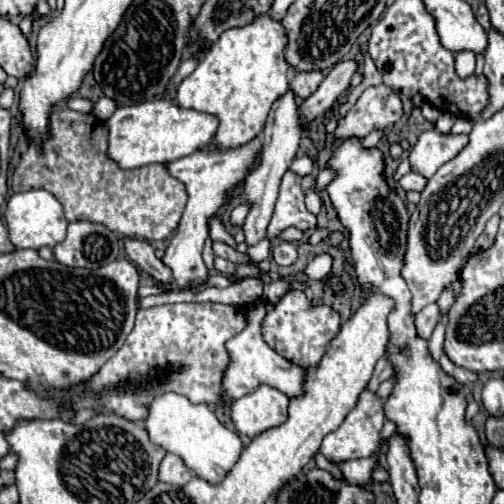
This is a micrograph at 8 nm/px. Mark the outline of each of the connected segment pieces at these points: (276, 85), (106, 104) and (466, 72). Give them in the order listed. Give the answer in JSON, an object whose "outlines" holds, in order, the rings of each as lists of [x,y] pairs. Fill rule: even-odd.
{"outlines":[[[[271,13],[255,17],[249,25],[223,31],[221,37],[211,43],[197,69],[177,87],[177,103],[187,109],[213,113],[221,119],[219,131],[213,139],[217,147],[241,147],[263,131],[273,101],[289,89],[285,47],[287,31],[281,21],[271,17]]],[[[101,97],[99,101],[93,103],[93,115],[99,117],[101,121],[107,121],[107,117],[111,117],[111,113],[115,111],[115,101],[109,97]]],[[[463,51],[463,53],[457,53],[455,57],[457,57],[457,61],[455,61],[457,75],[463,77],[463,79],[469,77],[469,75],[473,75],[473,71],[475,71],[475,53]]]]}

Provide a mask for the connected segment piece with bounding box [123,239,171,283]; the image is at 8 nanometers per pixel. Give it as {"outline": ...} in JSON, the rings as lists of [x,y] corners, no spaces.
{"outline":[[[125,239],[123,247],[125,247],[125,253],[127,253],[129,261],[133,261],[139,269],[149,273],[155,281],[163,281],[163,283],[171,281],[171,271],[161,263],[161,259],[155,257],[153,247],[147,241],[143,241],[143,239]]]}

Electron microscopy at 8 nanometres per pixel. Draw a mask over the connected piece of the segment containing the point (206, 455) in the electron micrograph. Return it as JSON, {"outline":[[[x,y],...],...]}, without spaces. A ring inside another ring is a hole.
{"outline":[[[177,393],[155,397],[143,425],[155,445],[179,455],[183,463],[209,485],[219,485],[223,477],[231,471],[231,467],[239,461],[239,455],[243,451],[243,443],[237,433],[221,425],[207,405],[193,405],[187,397]]]}

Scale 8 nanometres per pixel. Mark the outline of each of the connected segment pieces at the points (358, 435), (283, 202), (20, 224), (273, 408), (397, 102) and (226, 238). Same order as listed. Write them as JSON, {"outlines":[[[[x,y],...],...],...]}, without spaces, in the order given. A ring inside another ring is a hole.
{"outlines":[[[[363,391],[355,409],[345,417],[345,421],[341,423],[341,427],[333,433],[329,433],[323,443],[319,453],[325,455],[327,459],[331,459],[333,463],[341,465],[345,461],[353,461],[353,459],[361,459],[361,457],[369,457],[377,451],[379,447],[379,439],[381,439],[381,429],[385,423],[385,415],[383,415],[383,403],[375,393]]],[[[287,171],[281,181],[279,199],[275,203],[275,211],[269,223],[269,239],[277,239],[277,235],[287,227],[297,227],[301,231],[317,227],[317,217],[305,207],[301,177],[291,171]]],[[[45,189],[13,193],[7,203],[5,221],[7,221],[7,229],[9,229],[9,239],[17,249],[39,249],[43,245],[55,247],[57,243],[63,241],[65,229],[67,229],[67,219],[63,217],[61,203],[55,199],[53,193],[49,193]]],[[[261,385],[257,391],[233,403],[231,419],[239,433],[257,437],[263,431],[287,421],[287,405],[289,399],[281,391]]],[[[387,85],[369,87],[363,91],[355,107],[337,121],[337,129],[333,133],[335,141],[349,139],[353,135],[365,137],[375,129],[385,129],[393,125],[403,115],[403,105],[399,93]]],[[[213,217],[211,223],[209,223],[209,237],[211,237],[213,241],[223,241],[223,243],[227,243],[227,245],[233,247],[233,249],[237,247],[233,235],[229,235],[229,233],[225,231],[225,227],[221,225],[221,221],[219,221],[217,217]]]]}

